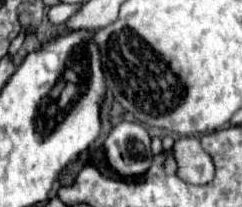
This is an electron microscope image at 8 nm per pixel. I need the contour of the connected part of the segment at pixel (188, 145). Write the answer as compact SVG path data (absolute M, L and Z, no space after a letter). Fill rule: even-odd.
M196 137L178 139L174 143L174 157L178 163L178 177L188 183L208 183L216 173L212 157L204 151Z

